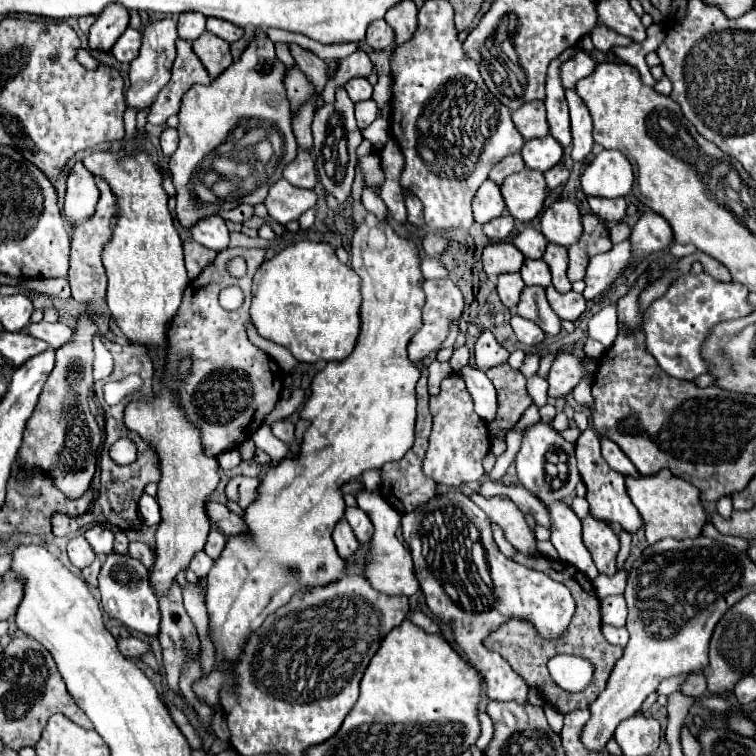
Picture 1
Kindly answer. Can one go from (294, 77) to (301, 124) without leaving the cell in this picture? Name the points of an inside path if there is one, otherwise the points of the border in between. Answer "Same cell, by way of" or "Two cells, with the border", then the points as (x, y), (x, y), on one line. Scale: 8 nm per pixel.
Two cells, with the border (293, 116), (295, 116), (297, 112), (301, 110), (301, 108), (305, 104), (307, 104), (308, 101), (311, 101), (313, 98), (315, 98)

